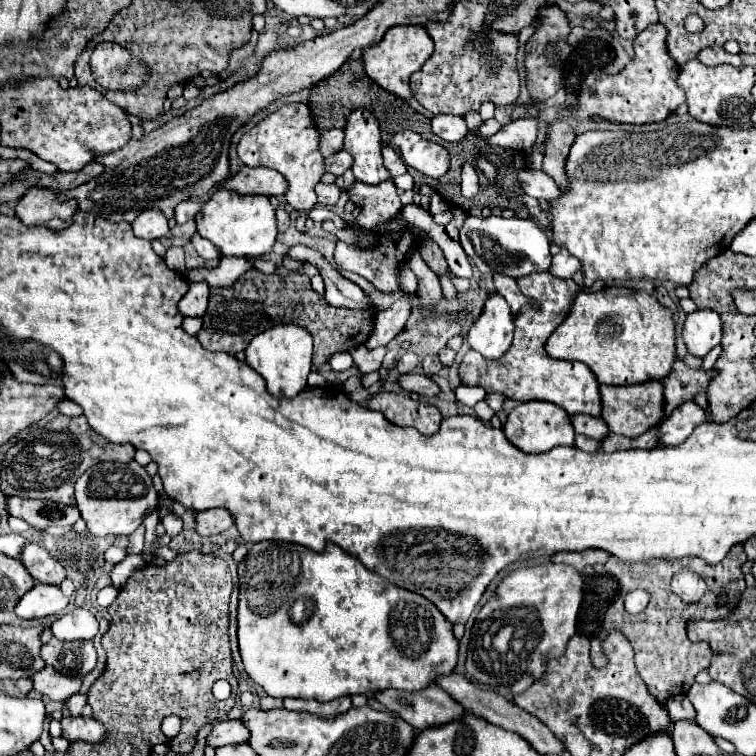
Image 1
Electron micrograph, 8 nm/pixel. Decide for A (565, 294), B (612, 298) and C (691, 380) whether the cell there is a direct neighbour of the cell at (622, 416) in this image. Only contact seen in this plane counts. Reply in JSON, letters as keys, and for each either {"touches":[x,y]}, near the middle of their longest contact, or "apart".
{"A":{"touches":[600,400]},"B":{"touches":[632,384]},"C":{"touches":[663,399]}}

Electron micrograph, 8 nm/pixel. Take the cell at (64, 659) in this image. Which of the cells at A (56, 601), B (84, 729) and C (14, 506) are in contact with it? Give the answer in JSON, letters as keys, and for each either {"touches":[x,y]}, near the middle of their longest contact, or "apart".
{"A":"apart","B":"apart","C":"apart"}

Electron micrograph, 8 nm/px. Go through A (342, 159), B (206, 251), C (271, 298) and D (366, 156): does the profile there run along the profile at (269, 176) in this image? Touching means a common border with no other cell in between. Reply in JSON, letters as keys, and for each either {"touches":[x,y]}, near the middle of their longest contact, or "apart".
{"A":"apart","B":"apart","C":"apart","D":"apart"}

